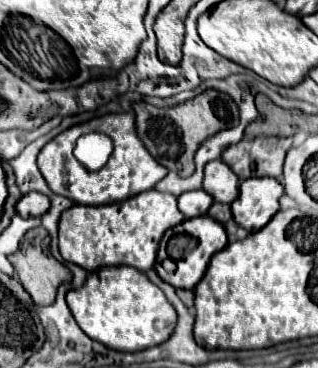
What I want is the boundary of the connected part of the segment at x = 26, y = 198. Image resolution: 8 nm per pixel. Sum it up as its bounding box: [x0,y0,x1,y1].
[16,193,50,219]

